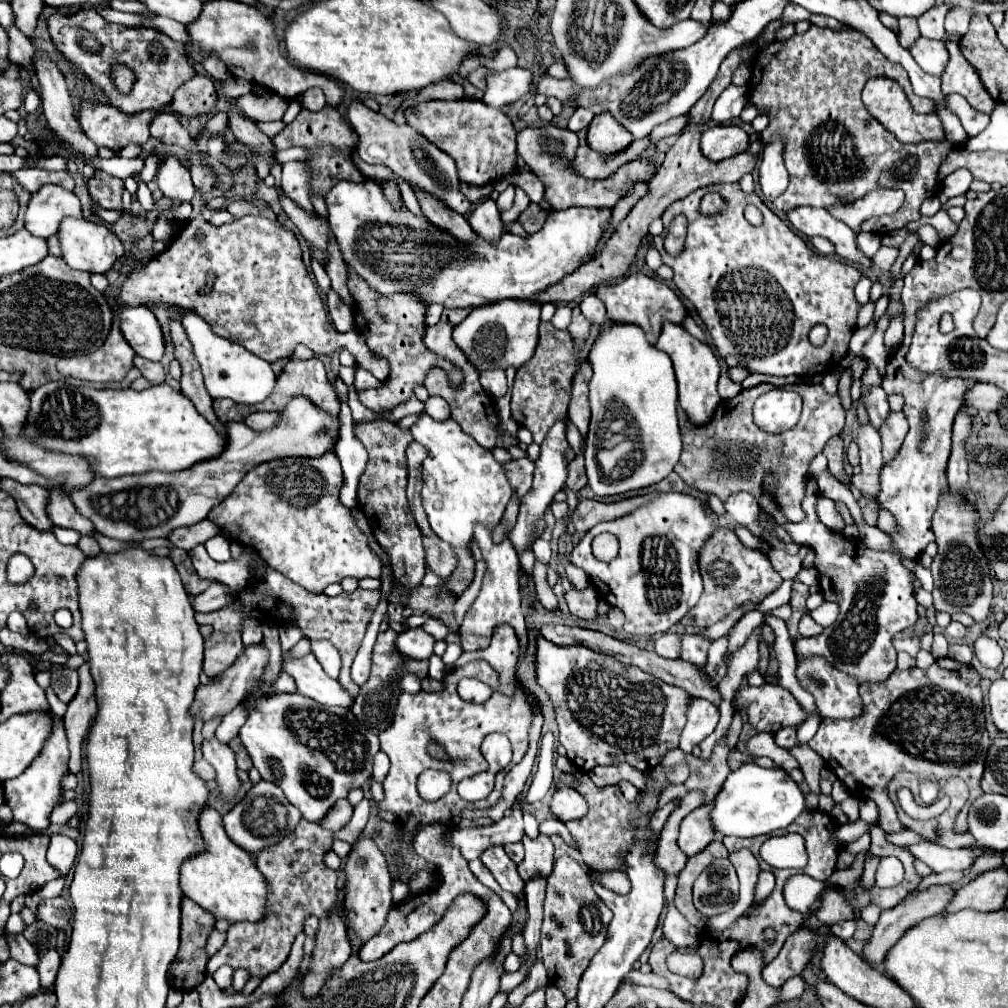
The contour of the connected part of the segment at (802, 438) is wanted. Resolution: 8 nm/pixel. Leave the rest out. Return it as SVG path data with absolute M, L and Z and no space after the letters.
M770 383L744 389L734 399L720 403L712 421L704 427L696 427L688 421L686 413L678 409L680 435L682 435L682 455L674 471L686 481L686 485L696 487L702 493L714 493L722 501L730 495L746 491L756 499L764 491L764 485L774 485L776 499L790 521L804 519L800 507L806 489L806 475L810 461L824 449L828 439L840 435L844 429L846 411L842 409L838 395L828 395L818 383L796 383L785 385L785 390L798 391L802 397L802 415L796 427L782 433L768 433L756 427L752 419L752 405L764 393L774 389Z

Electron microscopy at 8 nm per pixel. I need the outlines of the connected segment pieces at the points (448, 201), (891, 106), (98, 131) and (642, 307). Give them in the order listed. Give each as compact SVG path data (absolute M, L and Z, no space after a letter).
M352 103L348 107L348 121L352 123L354 131L360 137L358 155L362 161L370 165L388 167L394 175L398 175L412 189L420 189L440 199L446 207L450 207L452 211L460 215L466 215L472 209L472 203L460 191L456 163L450 159L450 155L446 155L436 145L432 145L424 135L420 135L420 131L416 133L410 125L396 125L394 121L386 119L382 113L370 111L362 103Z
M886 77L870 79L862 89L862 103L864 103L864 107L868 109L870 115L874 115L890 133L896 135L896 139L900 143L918 143L918 141L926 141L926 139L932 139L932 141L944 139L944 131L942 131L942 123L940 123L938 115L936 113L932 113L932 115L916 113L912 109L912 105L908 103L908 97L904 95L902 87L892 79L886 79Z
M82 101L80 127L98 145L118 155L128 143L138 143L138 137L148 137L148 123L156 111L126 115L112 105L92 105Z
M644 273L628 275L620 283L614 283L614 285L600 285L596 289L596 297L600 297L606 305L608 321L612 321L612 323L632 323L632 325L642 327L650 345L656 343L656 339L660 337L660 331L662 331L662 325L666 321L682 325L684 317L688 315L680 297L664 281L652 279Z

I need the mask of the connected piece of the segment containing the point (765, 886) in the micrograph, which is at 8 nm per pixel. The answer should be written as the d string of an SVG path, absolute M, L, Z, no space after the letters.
M762 871L760 877L758 877L758 885L756 885L756 897L754 897L754 901L756 901L756 903L764 901L764 899L772 893L772 889L774 889L774 875L772 875L770 871Z

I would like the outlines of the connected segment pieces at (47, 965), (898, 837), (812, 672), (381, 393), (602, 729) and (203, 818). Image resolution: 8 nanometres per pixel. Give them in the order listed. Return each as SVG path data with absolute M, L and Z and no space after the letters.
M56 949L40 953L38 973L40 973L40 979L42 979L42 987L50 987L54 983L58 967L60 967L60 953Z
M904 829L904 831L898 831L898 833L888 833L886 835L886 839L892 843L892 845L912 845L912 843L920 843L920 839L918 839L918 835L916 833L912 833L912 831L908 831L908 829Z
M808 657L798 663L796 677L806 691L814 695L814 703L824 719L856 719L860 713L864 713L862 699L858 695L858 685L850 675L844 675L836 667L832 667L824 657Z
M346 265L348 271L348 289L352 293L352 297L356 299L356 309L358 313L364 317L364 321L356 321L356 331L360 331L366 337L368 347L376 353L382 355L390 361L390 375L384 381L384 387L380 389L366 389L362 393L358 393L360 403L368 409L372 409L374 413L380 411L392 411L398 403L406 401L408 397L412 397L412 387L414 385L423 384L424 375L430 367L442 367L448 377L452 387L460 387L462 385L462 375L460 369L456 369L452 363L448 363L448 359L438 359L436 355L432 355L432 351L428 351L428 347L424 347L424 331L426 331L426 309L424 303L420 303L420 299L412 299L412 295L376 295L376 291L372 291L368 287L368 283L364 283L364 279L360 279L360 275L356 275L356 271L352 271L352 267Z
M540 637L536 655L538 685L554 703L560 731L558 741L578 771L590 773L596 765L616 761L648 771L668 751L678 747L678 735L686 723L688 699L692 699L684 689L580 645L558 647Z
M206 807L200 815L200 831L202 837L208 845L208 849L200 855L194 855L190 859L184 861L182 871L180 871L180 885L186 897L190 897L192 901L196 901L200 907L204 907L206 911L210 911L216 921L224 919L228 923L240 923L240 921L252 921L252 923L260 923L260 919L264 919L266 915L266 879L264 875L260 875L260 871L256 869L252 855L248 851L244 851L242 847L238 847L224 831L222 825L222 817L216 809Z

